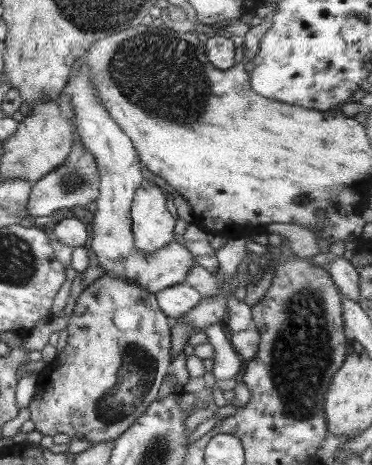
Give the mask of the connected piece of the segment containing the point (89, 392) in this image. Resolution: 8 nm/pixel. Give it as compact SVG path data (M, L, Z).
M104 274L86 287L78 297L71 317L67 319L67 345L64 350L57 353L55 359L38 376L39 394L37 399L32 399L29 405L30 420L34 423L35 430L43 436L54 437L56 434L66 434L71 438L91 441L90 444L93 445L102 441L118 439L130 426L134 425L134 422L137 422L137 419L146 412L148 406L158 398L158 390L160 390L166 375L171 371L171 324L169 319L162 312L162 308L158 306L155 294L144 290L142 286L137 286L134 282L124 282L122 278L114 278L114 276Z

